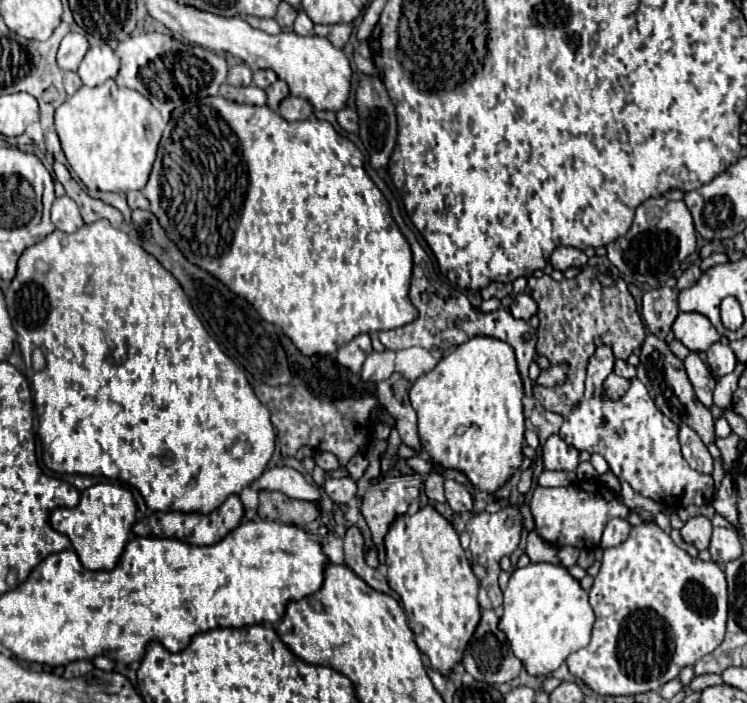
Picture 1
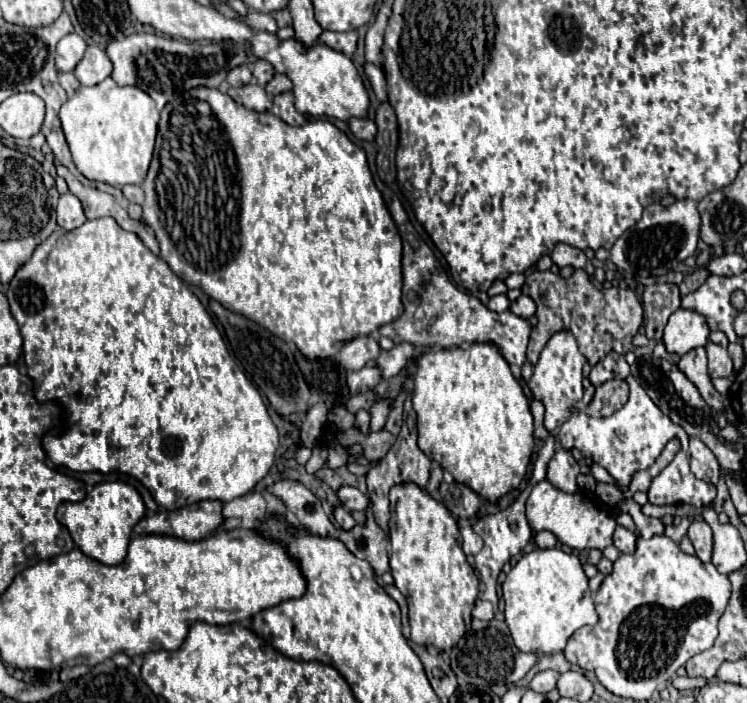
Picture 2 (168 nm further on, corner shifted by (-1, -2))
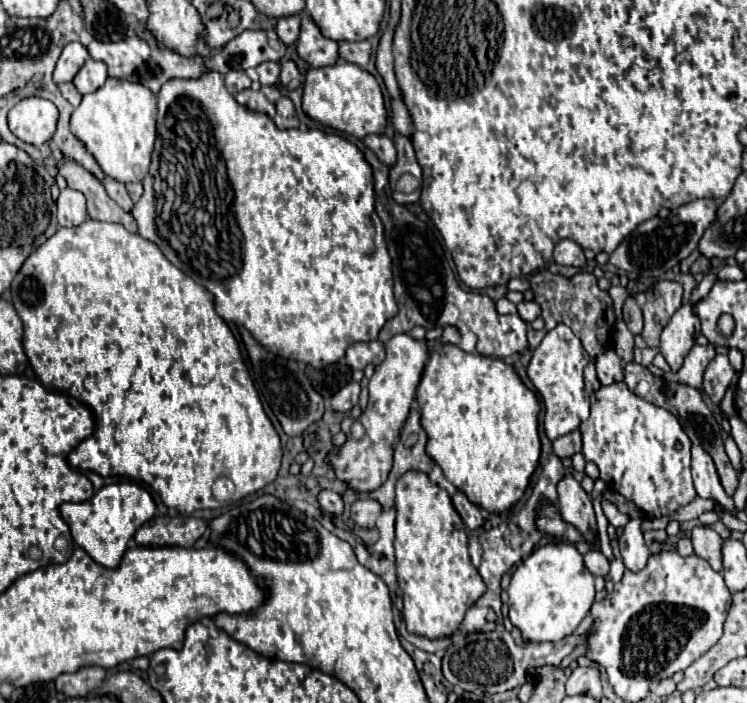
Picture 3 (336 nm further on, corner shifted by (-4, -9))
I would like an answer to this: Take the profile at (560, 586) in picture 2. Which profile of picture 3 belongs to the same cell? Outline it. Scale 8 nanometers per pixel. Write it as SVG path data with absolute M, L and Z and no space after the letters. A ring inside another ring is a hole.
M549 543L535 549L515 569L507 593L509 619L513 627L521 631L521 637L527 643L561 641L567 635L573 635L595 599L593 575L583 565L583 555L575 549L575 545L569 543Z

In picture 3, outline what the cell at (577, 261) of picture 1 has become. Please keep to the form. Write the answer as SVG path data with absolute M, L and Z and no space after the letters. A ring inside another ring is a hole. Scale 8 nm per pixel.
M563 239L555 245L553 259L559 265L571 265L571 267L579 267L579 269L585 267L585 263L587 263L585 255L583 255L583 249L577 243L569 241L569 239Z

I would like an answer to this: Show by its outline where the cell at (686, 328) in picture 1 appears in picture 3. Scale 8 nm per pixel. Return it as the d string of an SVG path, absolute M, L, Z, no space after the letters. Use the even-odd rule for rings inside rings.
M681 305L667 323L667 327L663 329L659 345L673 373L677 373L679 367L683 365L683 359L695 345L695 339L697 339L697 317L693 313L693 307Z

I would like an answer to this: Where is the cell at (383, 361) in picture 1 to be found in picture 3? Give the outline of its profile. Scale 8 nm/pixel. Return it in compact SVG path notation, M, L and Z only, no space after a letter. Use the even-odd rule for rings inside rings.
M351 381L349 385L345 385L343 389L339 389L335 393L335 397L331 399L331 409L333 411L349 411L351 407L355 407L359 403L359 383Z

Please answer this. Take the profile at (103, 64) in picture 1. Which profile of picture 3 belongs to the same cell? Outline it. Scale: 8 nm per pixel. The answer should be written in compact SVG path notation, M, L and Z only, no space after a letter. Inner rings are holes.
M87 59L85 65L79 69L79 73L73 79L73 83L81 95L97 91L105 81L107 81L107 65L103 61L95 61L95 59Z

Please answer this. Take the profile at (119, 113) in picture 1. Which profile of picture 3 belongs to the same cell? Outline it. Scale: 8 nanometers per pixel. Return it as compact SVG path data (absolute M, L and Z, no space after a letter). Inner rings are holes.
M107 79L107 83L95 93L83 95L81 105L71 115L71 133L85 145L85 149L99 163L103 173L119 183L141 183L149 171L151 151L155 143L155 95L141 83L129 83L121 79Z

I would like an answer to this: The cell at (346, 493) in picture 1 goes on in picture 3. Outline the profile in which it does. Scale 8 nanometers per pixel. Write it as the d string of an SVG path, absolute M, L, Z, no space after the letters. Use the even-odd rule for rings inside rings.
M357 499L351 505L351 519L359 525L359 527L373 527L377 517L381 515L381 505L373 499Z

